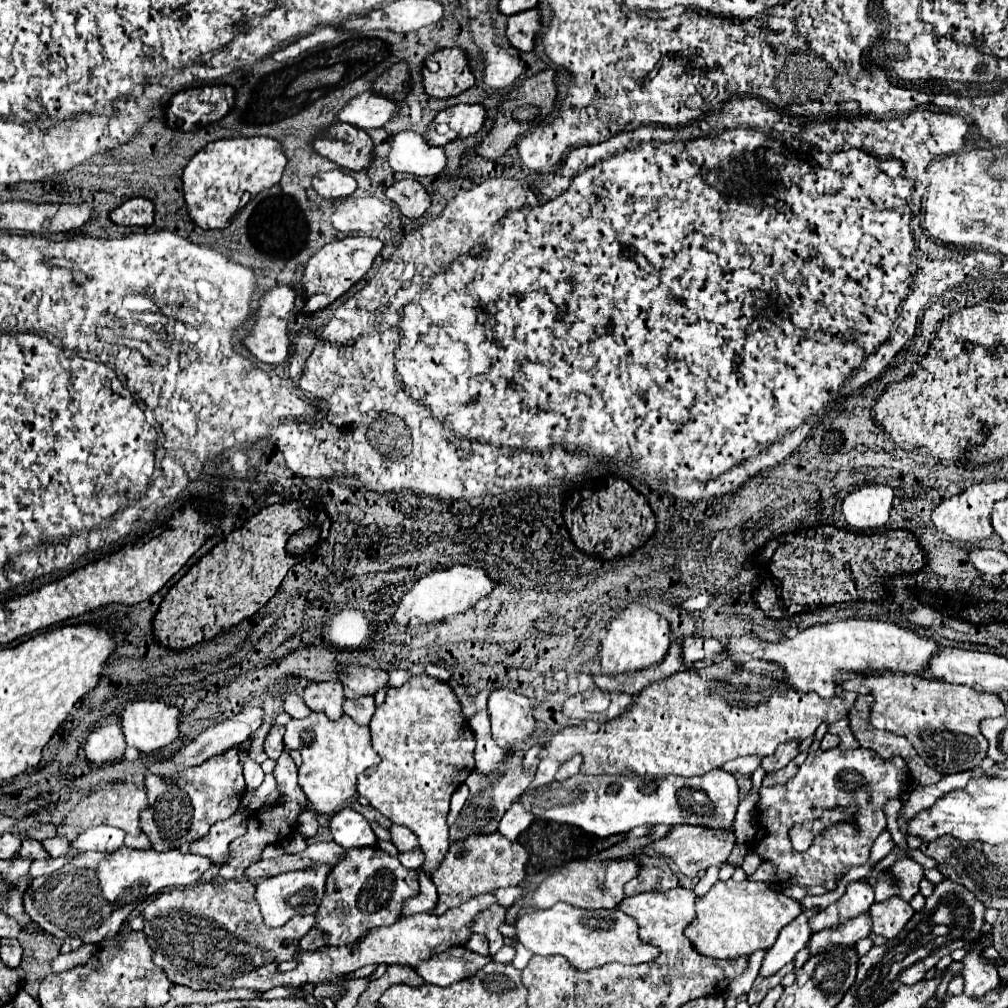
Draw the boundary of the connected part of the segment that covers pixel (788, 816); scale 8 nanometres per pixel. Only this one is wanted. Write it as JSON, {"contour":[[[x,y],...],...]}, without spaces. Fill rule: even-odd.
{"contour":[[[834,748],[834,750],[826,750],[826,752],[818,750],[816,754],[808,754],[804,764],[798,768],[796,776],[792,776],[786,784],[760,788],[760,800],[758,800],[758,806],[756,806],[758,834],[754,838],[752,848],[764,860],[768,860],[776,866],[778,882],[782,886],[824,886],[828,892],[832,892],[838,886],[836,878],[844,870],[848,870],[852,866],[862,866],[862,864],[868,862],[870,848],[872,848],[874,840],[886,828],[884,806],[892,796],[900,798],[904,794],[906,782],[910,782],[910,768],[906,766],[906,760],[902,756],[894,756],[890,760],[880,760],[878,754],[874,754],[874,750],[866,750],[866,748],[856,748],[856,750]],[[838,806],[858,806],[858,812],[852,816],[852,820],[838,822],[838,824],[826,828],[822,834],[818,834],[818,838],[814,838],[814,842],[810,844],[810,848],[806,852],[798,854],[790,846],[788,832],[792,830],[792,826],[796,822],[818,820],[824,810],[832,810],[832,808],[838,808]]]}

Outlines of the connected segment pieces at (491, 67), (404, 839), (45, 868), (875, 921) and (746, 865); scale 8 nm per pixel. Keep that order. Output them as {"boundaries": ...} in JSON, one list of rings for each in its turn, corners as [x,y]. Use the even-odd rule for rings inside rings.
{"boundaries":[[[[494,42],[484,48],[486,50],[486,60],[484,60],[484,82],[492,88],[512,88],[516,84],[516,80],[524,74],[524,66],[522,62],[516,62],[516,58],[512,58],[510,54],[502,54],[506,50],[498,48]],[[490,50],[494,50],[494,54],[490,54]]],[[[392,826],[390,828],[392,834],[392,842],[400,852],[410,852],[418,848],[418,836],[414,832],[410,832],[406,826]]],[[[62,856],[62,858],[48,858],[48,860],[35,860],[30,866],[28,876],[34,879],[39,876],[46,876],[46,874],[52,874],[58,868],[62,868],[64,862],[66,862],[66,856]]],[[[892,896],[886,902],[874,902],[870,906],[872,934],[894,938],[912,916],[912,906],[904,902],[900,896]]],[[[749,850],[749,854],[747,852],[745,856],[742,868],[749,877],[750,874],[753,874],[756,871],[761,862],[762,860],[757,855],[757,853],[754,850]]]]}

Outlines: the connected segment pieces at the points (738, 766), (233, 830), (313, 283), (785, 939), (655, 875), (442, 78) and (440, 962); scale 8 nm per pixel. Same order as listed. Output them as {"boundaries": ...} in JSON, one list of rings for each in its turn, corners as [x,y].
{"boundaries":[[[[744,756],[730,762],[730,772],[750,776],[758,766],[760,766],[760,756]]],[[[234,814],[226,822],[216,822],[206,838],[200,838],[198,842],[190,844],[192,854],[206,856],[214,862],[214,866],[222,866],[228,858],[228,844],[242,836],[246,832],[246,816],[244,814]]],[[[348,236],[342,240],[336,240],[332,244],[326,244],[320,248],[310,260],[304,270],[302,284],[306,288],[306,306],[304,312],[316,312],[320,308],[326,308],[336,298],[340,298],[348,288],[351,288],[374,264],[374,258],[382,252],[384,242],[370,236]]],[[[802,912],[794,922],[790,922],[778,936],[776,944],[766,952],[760,972],[760,978],[768,978],[772,974],[776,974],[784,964],[792,962],[794,956],[808,944],[810,940],[810,926],[808,926],[808,912]]],[[[650,858],[640,866],[636,878],[624,886],[626,896],[636,896],[642,892],[666,892],[678,886],[678,876],[662,858]]],[[[442,48],[426,60],[424,88],[434,98],[458,96],[474,86],[474,72],[462,48]]],[[[454,946],[436,954],[428,962],[418,964],[416,972],[428,982],[436,986],[450,986],[454,982],[462,982],[464,978],[474,976],[482,966],[486,966],[492,958],[474,954],[466,950],[466,946]]]]}

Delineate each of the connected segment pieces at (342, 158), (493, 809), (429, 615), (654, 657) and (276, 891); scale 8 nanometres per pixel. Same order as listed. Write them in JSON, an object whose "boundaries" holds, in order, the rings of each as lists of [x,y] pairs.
{"boundaries":[[[[334,124],[320,132],[314,140],[318,154],[328,156],[338,166],[350,170],[364,170],[374,160],[374,142],[372,138],[350,124]]],[[[510,752],[510,760],[500,768],[500,774],[490,774],[490,776],[470,774],[466,778],[466,784],[470,788],[470,796],[468,796],[462,812],[458,814],[456,822],[450,826],[450,840],[452,842],[458,842],[458,840],[468,838],[472,834],[492,834],[498,830],[498,824],[500,824],[502,816],[506,814],[506,810],[514,804],[514,800],[518,796],[524,794],[524,790],[530,786],[532,778],[534,778],[536,770],[534,768],[524,770],[522,758],[524,758],[524,752]]],[[[452,566],[446,570],[436,570],[430,572],[426,576],[422,576],[410,592],[404,594],[396,614],[392,616],[392,620],[398,626],[408,626],[408,622],[412,618],[418,618],[422,624],[436,624],[436,622],[444,622],[450,616],[456,614],[464,614],[466,610],[470,610],[480,598],[488,596],[494,588],[494,582],[486,576],[486,572],[482,568],[474,568],[474,566]]],[[[630,604],[624,612],[620,612],[610,624],[608,632],[600,644],[600,666],[602,674],[626,674],[626,672],[640,672],[648,666],[660,664],[670,648],[670,626],[668,622],[644,608],[640,604]]],[[[312,866],[300,872],[284,872],[262,880],[256,886],[256,900],[260,904],[264,924],[270,928],[278,928],[298,914],[314,914],[322,900],[328,872],[330,872],[330,866]]]]}

